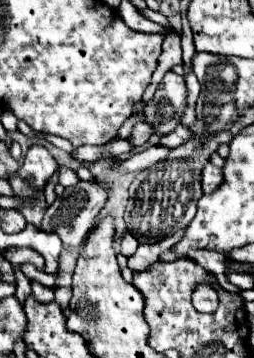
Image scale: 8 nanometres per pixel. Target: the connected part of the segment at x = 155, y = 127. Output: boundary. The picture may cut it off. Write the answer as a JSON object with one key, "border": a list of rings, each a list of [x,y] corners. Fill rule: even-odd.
{"border":[[[164,75],[152,101],[144,107],[146,123],[152,127],[152,135],[168,135],[180,123],[186,111],[186,85],[180,75]]]}

